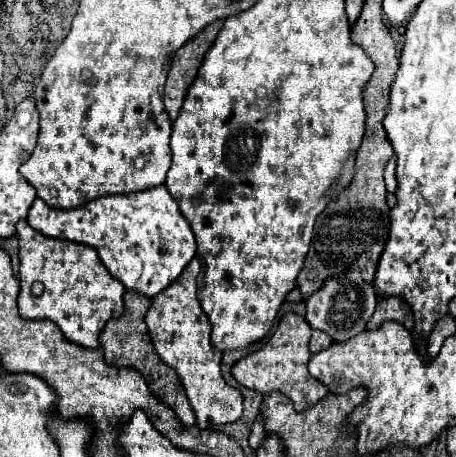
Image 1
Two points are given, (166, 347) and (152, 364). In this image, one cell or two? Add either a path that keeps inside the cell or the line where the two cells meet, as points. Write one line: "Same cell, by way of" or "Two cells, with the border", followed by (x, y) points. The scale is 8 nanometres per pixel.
Two cells, with the border (147, 313), (145, 314), (145, 324), (148, 328), (148, 335), (155, 345), (156, 353), (163, 362), (166, 362), (177, 371), (185, 387)

